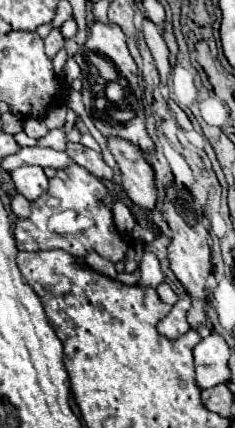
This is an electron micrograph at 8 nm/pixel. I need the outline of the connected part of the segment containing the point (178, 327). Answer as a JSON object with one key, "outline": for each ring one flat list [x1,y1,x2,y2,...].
{"outline":[[181,296,177,300,177,304,171,308,171,312,159,320,157,324,157,330,161,336,169,338,169,340,175,340,179,336,183,336,191,326,187,324,187,312,191,308,191,302,189,302,189,296]]}

